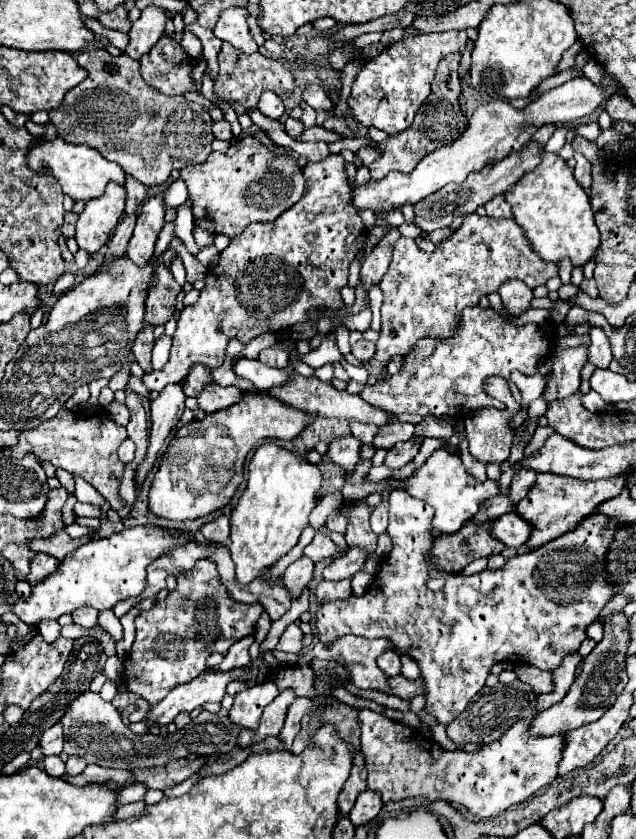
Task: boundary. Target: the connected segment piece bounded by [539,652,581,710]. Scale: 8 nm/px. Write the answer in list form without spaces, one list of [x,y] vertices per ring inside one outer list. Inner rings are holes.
[[[577,652],[575,654],[569,654],[567,658],[563,658],[561,666],[553,672],[555,690],[551,694],[543,694],[543,706],[539,706],[539,710],[545,710],[547,706],[553,706],[555,702],[559,702],[565,696],[565,692],[569,690],[569,686],[575,680],[575,666],[579,662],[581,662],[581,656]]]

